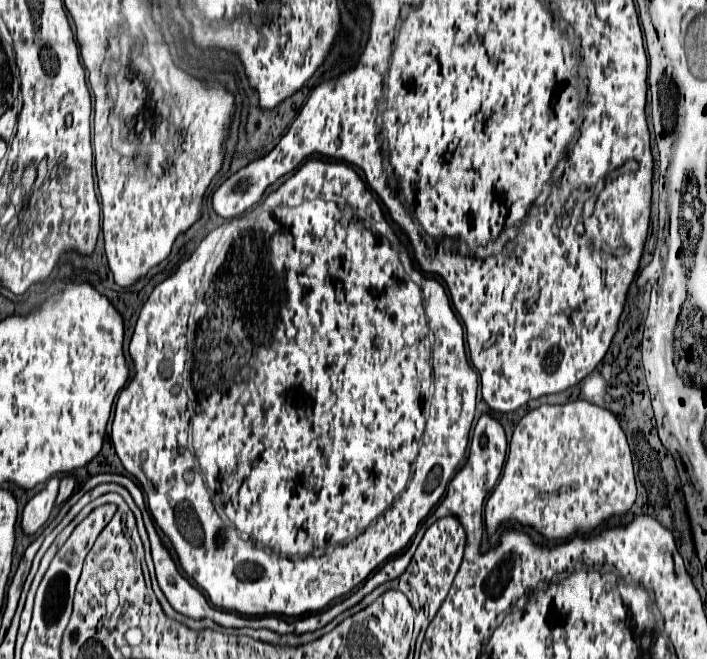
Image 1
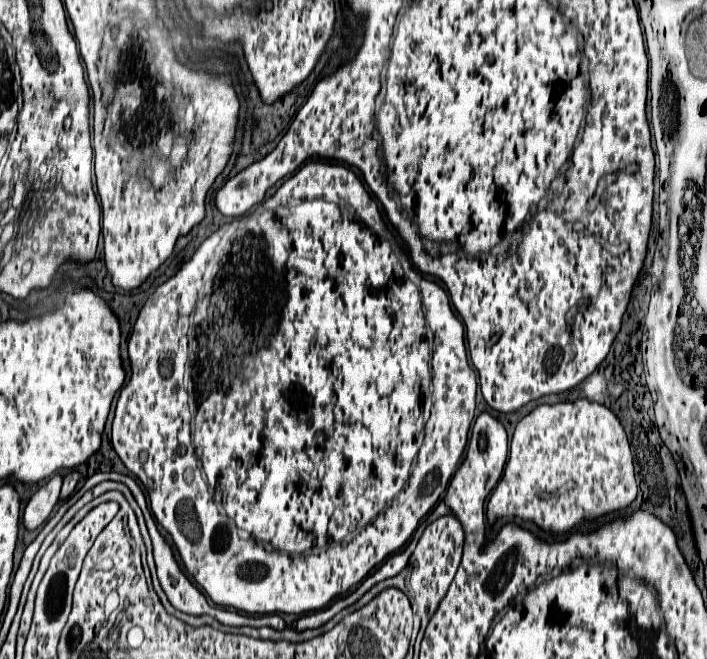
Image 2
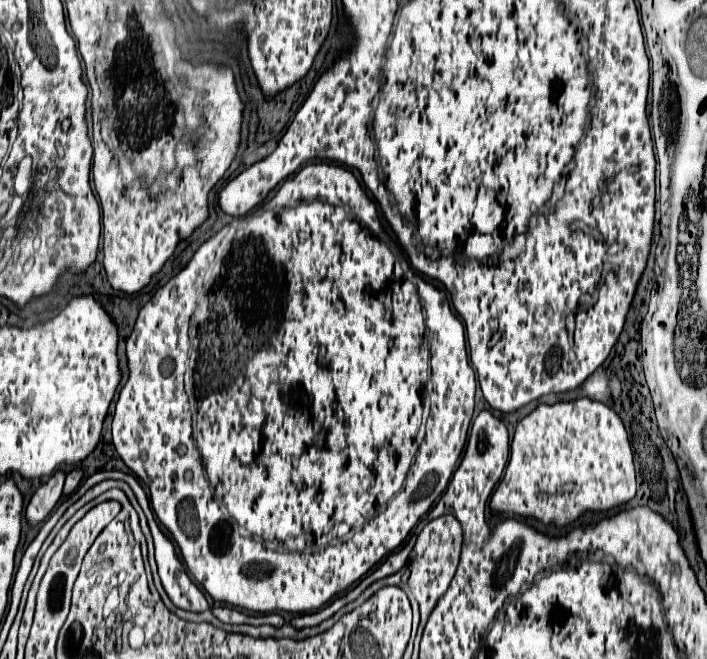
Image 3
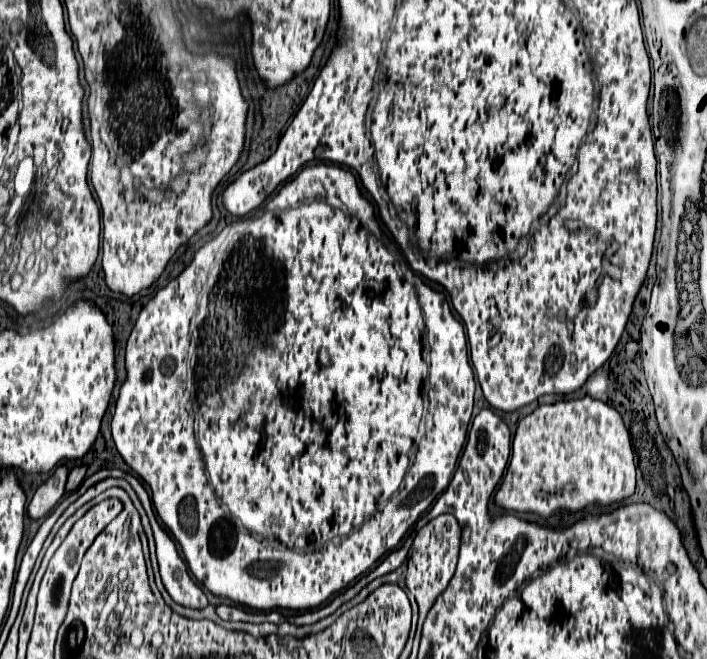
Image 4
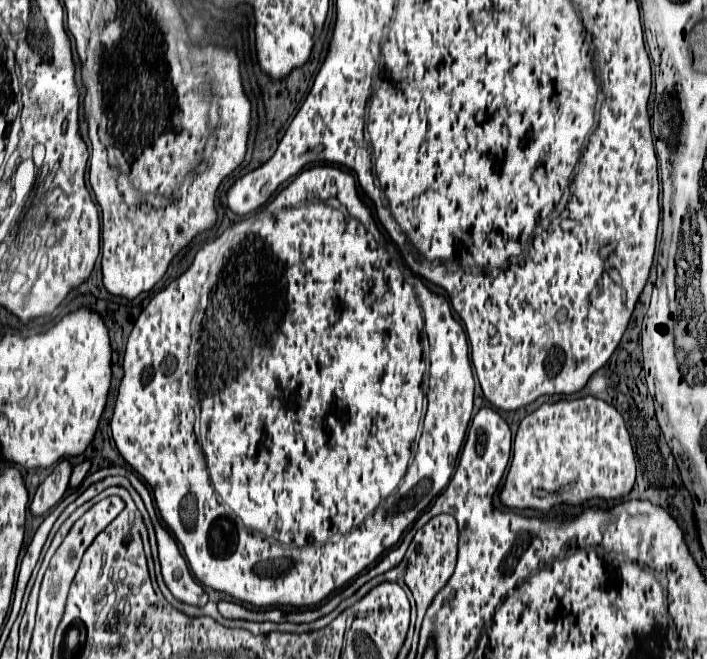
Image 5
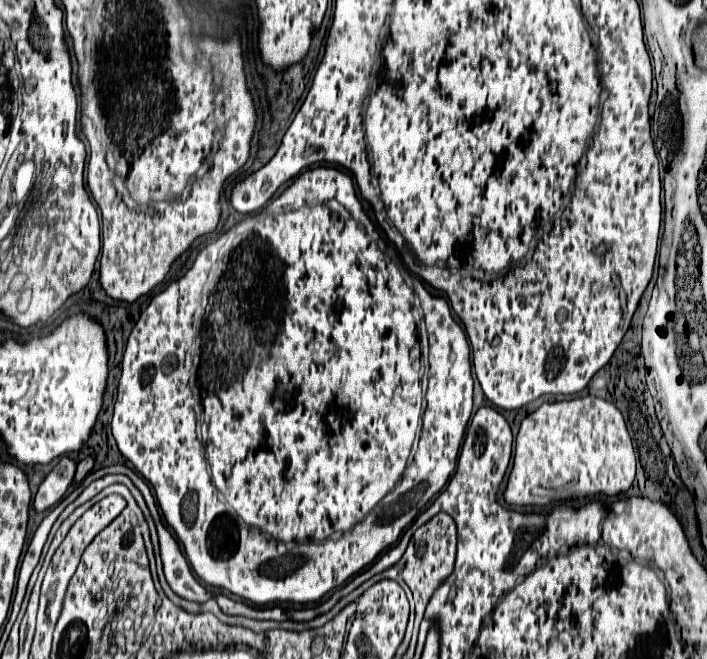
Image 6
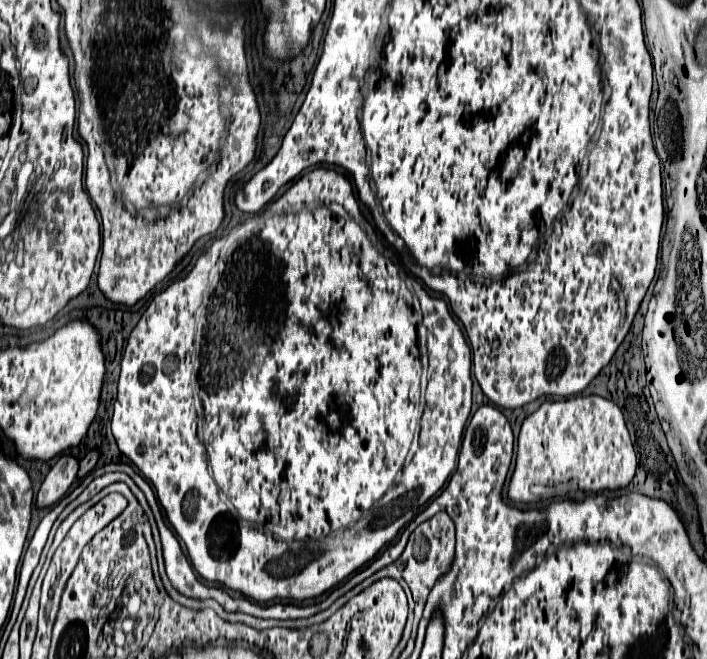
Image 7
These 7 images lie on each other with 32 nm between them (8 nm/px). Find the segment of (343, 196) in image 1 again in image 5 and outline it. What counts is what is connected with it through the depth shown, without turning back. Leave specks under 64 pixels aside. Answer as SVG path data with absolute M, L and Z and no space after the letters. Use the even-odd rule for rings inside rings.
M314 166L314 168L306 168L304 172L300 172L272 202L266 204L266 208L263 208L258 214L248 218L243 218L225 229L218 237L206 243L195 255L195 258L191 266L174 282L170 282L164 290L160 290L152 300L150 304L142 310L140 318L136 320L134 324L134 330L128 338L128 344L126 344L126 352L124 352L124 378L120 380L120 388L118 388L118 398L116 398L116 406L114 406L114 416L112 416L112 436L114 436L114 442L122 454L122 458L150 484L152 488L152 494L154 494L154 500L156 500L156 506L164 518L164 522L168 524L168 528L174 532L176 540L182 544L184 548L184 556L192 568L192 572L196 574L196 578L204 584L204 586L210 586L218 592L224 592L224 594L230 594L234 600L240 600L240 602L246 602L246 604L252 604L252 606L258 606L258 608L270 608L270 606L314 606L318 602L322 602L326 596L330 596L332 592L344 588L352 578L356 578L360 572L364 572L368 566L372 566L380 556L382 552L388 552L390 548L394 548L402 536L402 532L406 528L410 528L414 524L414 520L426 510L426 506L432 502L432 498L436 498L442 488L446 488L446 484L450 482L452 478L452 472L456 470L456 460L458 460L458 454L460 454L460 448L464 444L464 436L466 436L466 428L469 426L470 419L472 418L472 410L474 406L474 374L473 368L469 356L469 344L466 340L466 334L463 326L458 324L457 320L454 320L452 316L452 310L450 310L450 303L446 302L444 296L436 296L436 294L430 294L428 288L422 284L422 280L414 274L406 274L406 280L410 284L404 282L404 276L400 272L398 266L390 264L390 256L384 248L380 248L379 237L384 238L382 235L377 221L374 219L371 211L366 208L366 204L362 202L362 198L358 196L358 190L356 190L356 182L352 178L350 172L344 172L336 166ZM329 205L329 206L328 206ZM337 209L337 210L336 210ZM341 211L341 212L340 212ZM343 213L343 214L342 214ZM345 216L345 218L344 218ZM348 218L354 218L356 224L354 226L348 226ZM368 232L370 234L368 234ZM373 235L373 236L372 236ZM375 238L375 240L374 240ZM377 241L377 242L376 242ZM416 290L416 292L414 292ZM418 294L418 298L416 298ZM234 306L240 306L240 322L238 326L234 324ZM194 316L194 320L192 320ZM236 328L236 330L234 330ZM222 350L226 350L222 354ZM228 350L230 350L230 362L228 362ZM200 356L200 358L199 358ZM220 374L226 374L224 378L224 387L220 389ZM406 384L406 386L404 386ZM421 389L421 390L420 390ZM198 396L200 396L200 442L194 434L194 422L195 412L193 403L199 403ZM421 416L424 417L424 434L420 438L420 450L416 450L416 456L410 464L410 456L412 456L411 447L413 441L418 435L418 422L421 420ZM244 524L244 526L242 526ZM278 558L292 558L296 560L294 566L276 566L278 564Z

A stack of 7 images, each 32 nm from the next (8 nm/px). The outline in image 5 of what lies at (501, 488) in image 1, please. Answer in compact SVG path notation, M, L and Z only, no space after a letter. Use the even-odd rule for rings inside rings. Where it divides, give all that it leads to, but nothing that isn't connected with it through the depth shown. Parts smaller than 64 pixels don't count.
M584 396L584 398L578 398L578 400L560 400L560 402L554 402L554 404L542 404L538 410L534 410L532 414L528 414L522 422L520 422L520 428L518 428L518 434L514 438L514 456L512 456L512 466L510 466L510 472L508 472L508 478L506 478L506 484L500 492L500 500L510 506L510 508L536 508L536 510L550 510L554 508L556 504L582 504L590 498L620 498L620 496L626 496L630 494L632 486L634 486L634 478L636 478L636 456L634 456L634 450L632 450L632 440L628 438L628 430L626 430L626 424L624 424L624 418L622 414L608 402L600 400L600 398L594 398L594 396Z

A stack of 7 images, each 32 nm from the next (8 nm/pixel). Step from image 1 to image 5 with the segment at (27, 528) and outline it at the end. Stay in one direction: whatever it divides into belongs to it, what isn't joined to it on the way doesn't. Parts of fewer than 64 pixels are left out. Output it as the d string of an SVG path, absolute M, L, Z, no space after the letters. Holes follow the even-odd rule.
M60 460L60 464L54 466L52 474L36 490L36 496L34 496L32 504L30 504L32 514L40 516L40 514L48 512L50 508L54 508L58 500L62 500L64 492L68 490L72 468L74 466L68 460Z

